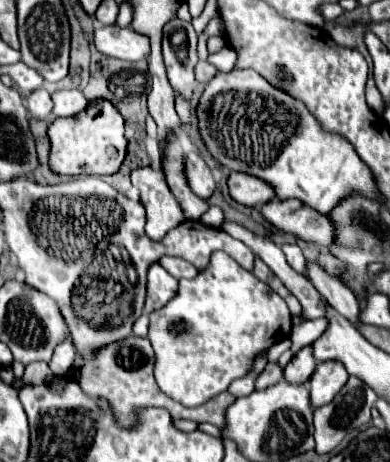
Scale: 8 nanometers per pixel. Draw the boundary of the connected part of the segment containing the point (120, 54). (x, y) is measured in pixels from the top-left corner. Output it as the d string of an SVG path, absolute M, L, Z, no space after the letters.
M115 24L95 28L95 46L103 56L125 62L135 62L149 54L149 40L145 36Z

